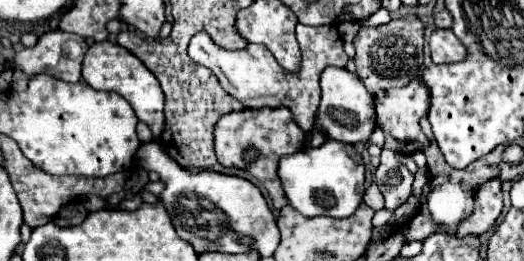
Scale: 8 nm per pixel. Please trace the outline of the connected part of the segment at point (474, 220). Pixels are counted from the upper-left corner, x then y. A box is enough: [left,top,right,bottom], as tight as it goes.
[457,179,503,237]

